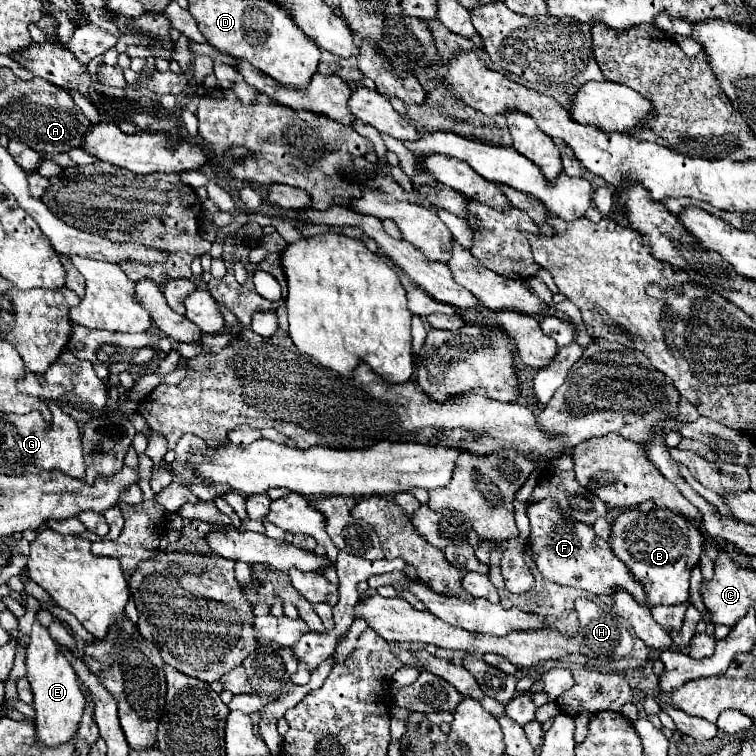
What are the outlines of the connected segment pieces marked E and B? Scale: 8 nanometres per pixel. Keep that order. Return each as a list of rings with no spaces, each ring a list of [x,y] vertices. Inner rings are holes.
[[[38,620],[32,624],[32,634],[26,646],[26,678],[32,686],[34,694],[34,710],[36,710],[36,738],[44,742],[46,746],[64,744],[74,738],[78,730],[78,722],[82,718],[84,710],[84,696],[78,690],[78,678],[72,668],[72,664],[66,660],[66,656],[60,652],[58,644],[48,634],[48,628],[44,628]]]
[[[634,508],[618,514],[610,526],[610,548],[644,586],[648,606],[686,602],[690,596],[690,572],[700,562],[704,548],[708,548],[708,556],[712,560],[718,556],[718,550],[688,518],[668,512],[668,508],[652,508],[648,512]]]

